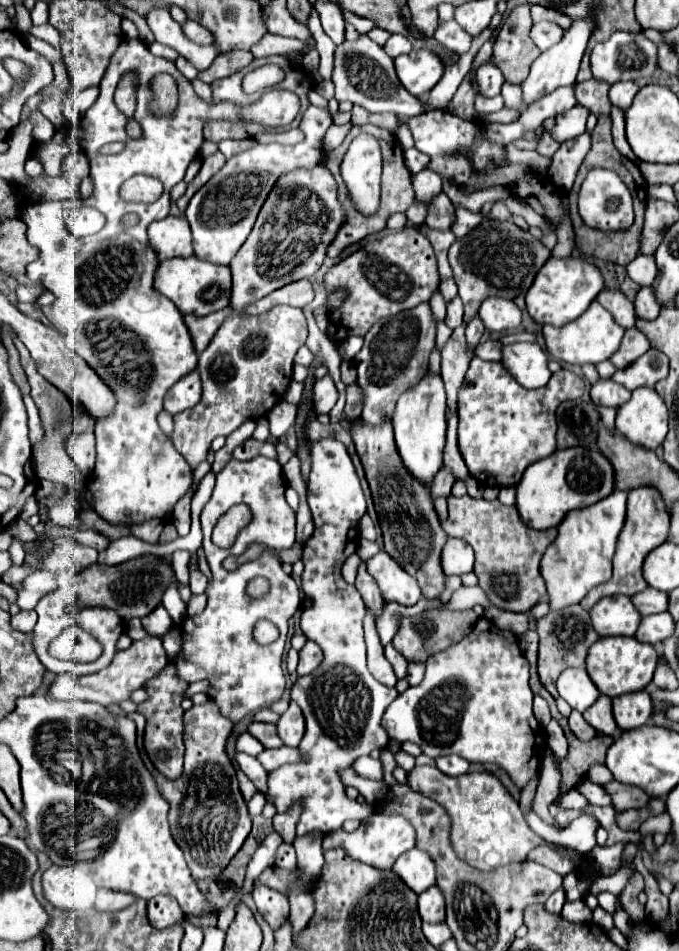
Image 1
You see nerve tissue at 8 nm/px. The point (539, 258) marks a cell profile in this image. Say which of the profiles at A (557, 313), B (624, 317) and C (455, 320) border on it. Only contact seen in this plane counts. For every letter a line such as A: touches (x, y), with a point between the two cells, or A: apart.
A: touches (537, 273)
B: apart
C: touches (463, 306)

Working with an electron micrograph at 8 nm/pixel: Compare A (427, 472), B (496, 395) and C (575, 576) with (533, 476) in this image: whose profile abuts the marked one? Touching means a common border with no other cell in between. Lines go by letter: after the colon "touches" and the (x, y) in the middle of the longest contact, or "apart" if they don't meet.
A: apart
B: touches (535, 461)
C: touches (586, 506)

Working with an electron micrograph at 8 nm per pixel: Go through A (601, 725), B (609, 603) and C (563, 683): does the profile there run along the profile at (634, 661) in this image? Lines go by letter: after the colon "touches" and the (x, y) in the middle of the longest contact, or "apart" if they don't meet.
A: touches (606, 695)
B: touches (617, 635)
C: touches (592, 681)

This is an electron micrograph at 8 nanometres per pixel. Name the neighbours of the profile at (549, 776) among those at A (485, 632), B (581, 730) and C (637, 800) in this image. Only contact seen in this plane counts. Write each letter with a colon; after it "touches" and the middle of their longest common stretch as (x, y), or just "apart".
A: touches (539, 766)
B: apart
C: apart

